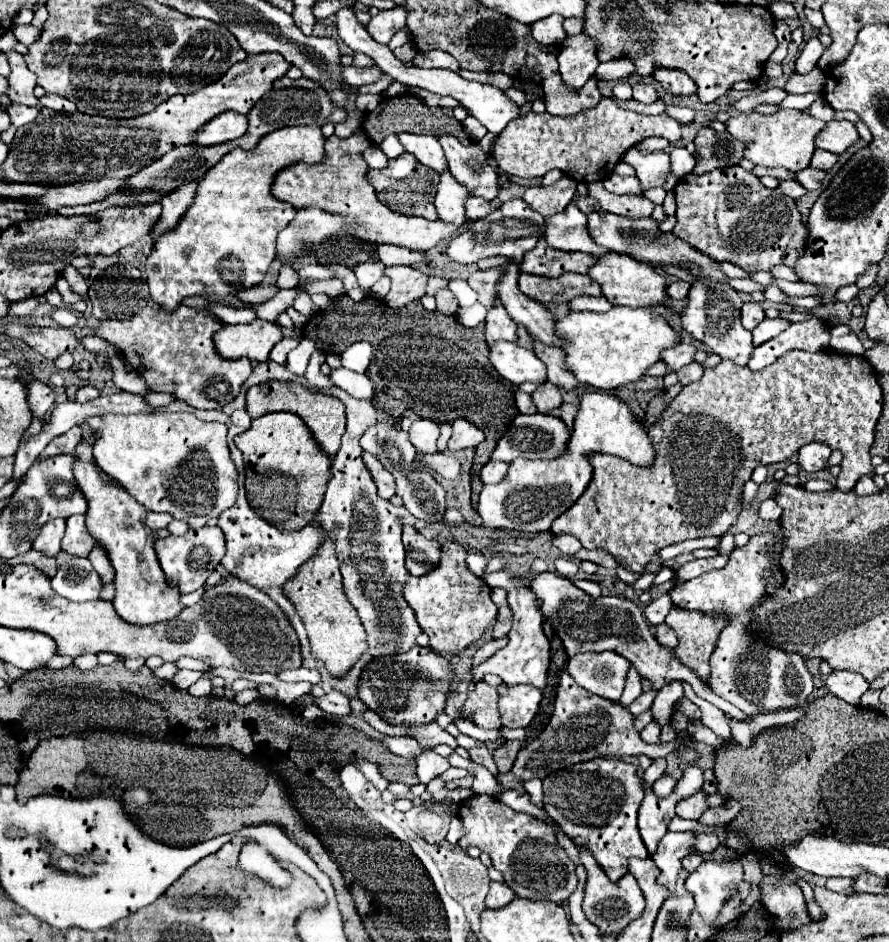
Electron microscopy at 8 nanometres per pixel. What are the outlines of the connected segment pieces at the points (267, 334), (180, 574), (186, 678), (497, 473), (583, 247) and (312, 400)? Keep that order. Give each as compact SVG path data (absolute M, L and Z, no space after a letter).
M252 320L248 324L234 324L234 326L224 326L222 330L216 332L214 344L218 352L228 358L250 358L264 362L270 356L270 350L280 342L282 330L274 322L264 322L264 320Z
M206 526L200 530L188 530L184 536L158 538L156 554L166 574L166 582L178 588L180 594L188 594L202 588L210 572L220 564L224 556L224 532L218 526Z
M180 670L176 676L174 676L174 684L182 690L186 690L188 686L192 686L198 678L202 676L202 672L192 672L192 670Z
M490 460L488 464L484 464L480 478L482 478L484 484L496 484L496 482L500 482L506 476L506 472L508 472L508 464L506 462Z
M570 202L564 212L548 218L546 242L564 252L588 252L594 256L610 254L612 250L598 246L586 228L586 214L580 212L576 202Z
M270 380L270 382L264 382L264 384L258 384L258 386L252 386L246 394L246 410L252 418L260 418L262 414L270 414L270 412L292 412L292 414L298 414L300 418L304 418L306 426L312 430L316 442L322 446L322 450L334 458L336 450L340 448L340 438L346 430L346 408L344 404L334 398L334 396L328 396L328 394L322 394L322 392L312 392L310 388L304 388L302 384L298 382L278 382L278 380Z

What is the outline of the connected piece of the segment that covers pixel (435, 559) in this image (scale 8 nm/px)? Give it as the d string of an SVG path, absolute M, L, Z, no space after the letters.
M404 526L402 542L406 548L406 568L412 576L424 576L438 566L442 546L436 540L424 538L412 526Z

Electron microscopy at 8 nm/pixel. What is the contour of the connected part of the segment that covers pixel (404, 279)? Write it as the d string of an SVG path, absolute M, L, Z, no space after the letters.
M410 266L386 267L385 275L391 280L391 288L384 298L390 308L402 308L421 298L426 292L428 276Z

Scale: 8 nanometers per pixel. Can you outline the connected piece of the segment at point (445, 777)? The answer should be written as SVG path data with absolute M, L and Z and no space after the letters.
M450 767L448 770L446 770L446 772L441 774L437 778L445 782L450 782L450 781L454 781L460 778L466 777L467 775L474 776L472 772L468 772L465 769Z

